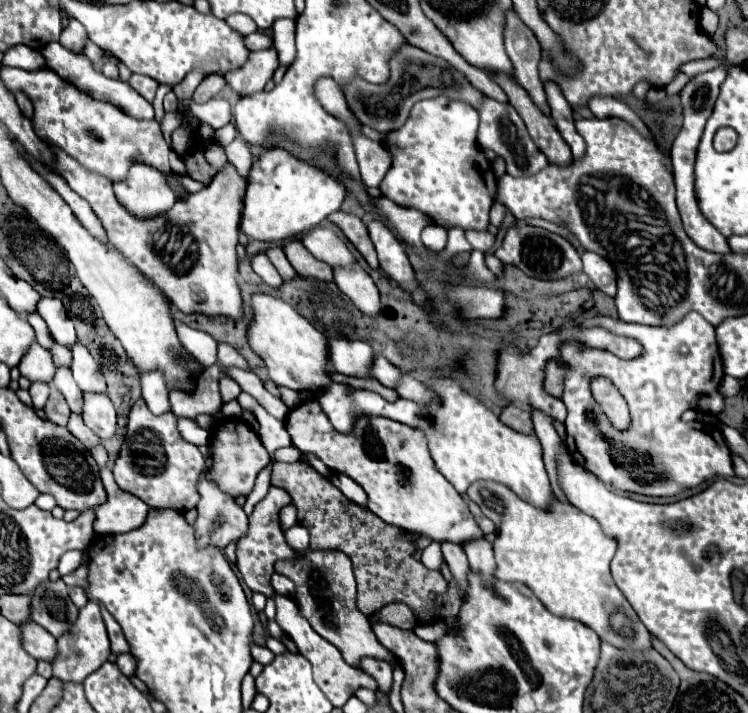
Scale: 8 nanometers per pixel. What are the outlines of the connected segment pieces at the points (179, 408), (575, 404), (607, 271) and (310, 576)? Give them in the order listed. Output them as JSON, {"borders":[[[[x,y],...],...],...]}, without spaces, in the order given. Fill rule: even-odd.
{"borders":[[[[210,366],[198,377],[196,389],[192,394],[180,390],[170,391],[172,412],[176,416],[192,419],[196,419],[200,412],[216,412],[220,408],[220,376],[222,370],[218,366]]],[[[690,312],[672,328],[626,324],[606,316],[582,322],[582,328],[592,326],[604,326],[614,334],[638,340],[644,344],[644,356],[623,360],[605,350],[580,348],[572,342],[562,344],[560,354],[564,348],[572,350],[571,357],[566,360],[570,370],[564,376],[562,392],[562,402],[568,408],[566,446],[570,448],[570,454],[574,454],[576,446],[584,468],[604,480],[604,484],[646,496],[676,496],[714,476],[732,476],[732,456],[722,432],[716,426],[680,420],[687,410],[702,414],[720,414],[724,410],[724,398],[718,390],[724,370],[712,324],[708,324],[698,312]],[[682,344],[690,348],[686,356],[678,354]],[[596,376],[612,380],[616,390],[628,402],[632,422],[626,432],[608,426],[598,402],[594,402],[590,380]]],[[[586,250],[582,252],[582,262],[584,262],[584,274],[592,280],[592,284],[604,294],[614,296],[616,294],[616,274],[614,274],[614,268],[608,264],[608,260]]],[[[308,548],[306,552],[296,552],[296,558],[276,562],[274,570],[296,584],[296,604],[302,616],[312,624],[314,632],[340,650],[348,664],[358,666],[364,656],[386,662],[394,660],[394,656],[374,636],[368,616],[356,608],[356,580],[352,574],[352,562],[346,554]]]]}

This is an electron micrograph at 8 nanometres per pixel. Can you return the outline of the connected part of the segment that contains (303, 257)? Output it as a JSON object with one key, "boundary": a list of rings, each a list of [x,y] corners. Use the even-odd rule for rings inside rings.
{"boundary":[[[294,240],[288,242],[284,248],[286,258],[290,260],[290,264],[294,266],[294,270],[300,276],[310,276],[310,278],[318,278],[318,280],[332,280],[332,268],[320,260],[316,260],[302,242]]]}

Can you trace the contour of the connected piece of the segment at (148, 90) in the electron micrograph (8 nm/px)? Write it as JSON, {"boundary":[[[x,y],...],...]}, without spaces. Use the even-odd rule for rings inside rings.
{"boundary":[[[132,74],[130,80],[128,80],[128,86],[134,88],[136,92],[140,92],[140,96],[144,96],[148,102],[154,100],[154,94],[156,94],[156,80],[148,78],[148,76],[140,76],[140,74]]]}

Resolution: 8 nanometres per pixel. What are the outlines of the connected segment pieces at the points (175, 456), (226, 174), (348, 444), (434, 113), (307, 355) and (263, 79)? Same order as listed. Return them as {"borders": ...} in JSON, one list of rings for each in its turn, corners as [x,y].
{"borders":[[[[138,400],[132,406],[128,414],[126,438],[112,468],[120,490],[138,496],[148,506],[186,512],[192,510],[200,498],[196,492],[196,480],[202,468],[204,456],[200,454],[198,446],[182,440],[174,414],[154,416],[144,400]]],[[[52,148],[52,166],[68,182],[68,186],[82,196],[100,218],[108,242],[122,252],[134,266],[138,266],[150,280],[154,280],[174,306],[182,312],[202,312],[206,316],[242,316],[242,296],[236,282],[238,274],[238,216],[244,206],[244,192],[248,182],[240,178],[228,162],[224,170],[204,190],[190,194],[186,200],[178,198],[170,212],[154,216],[152,220],[136,220],[132,212],[118,204],[112,182],[82,164],[78,164],[60,148]]],[[[304,400],[294,406],[286,418],[286,428],[298,450],[312,452],[330,470],[342,472],[360,484],[368,496],[368,508],[384,522],[436,542],[450,540],[462,544],[482,536],[468,504],[436,470],[422,430],[382,416],[368,416],[356,420],[352,432],[342,434],[332,428],[318,400]]],[[[446,96],[420,100],[400,130],[380,136],[362,126],[362,132],[370,140],[384,142],[392,154],[392,168],[380,184],[386,198],[400,206],[416,208],[444,226],[460,226],[464,230],[488,228],[496,178],[488,158],[476,144],[476,110],[470,104],[448,100]]],[[[252,294],[252,320],[248,324],[248,344],[264,360],[268,376],[274,384],[292,390],[328,388],[332,384],[328,376],[328,350],[326,338],[288,302],[270,294]]],[[[270,46],[266,50],[252,52],[252,56],[248,58],[248,64],[244,64],[240,72],[230,72],[224,78],[236,92],[240,92],[240,96],[246,96],[246,94],[264,90],[266,82],[272,78],[276,68],[278,68],[276,48]]]]}

